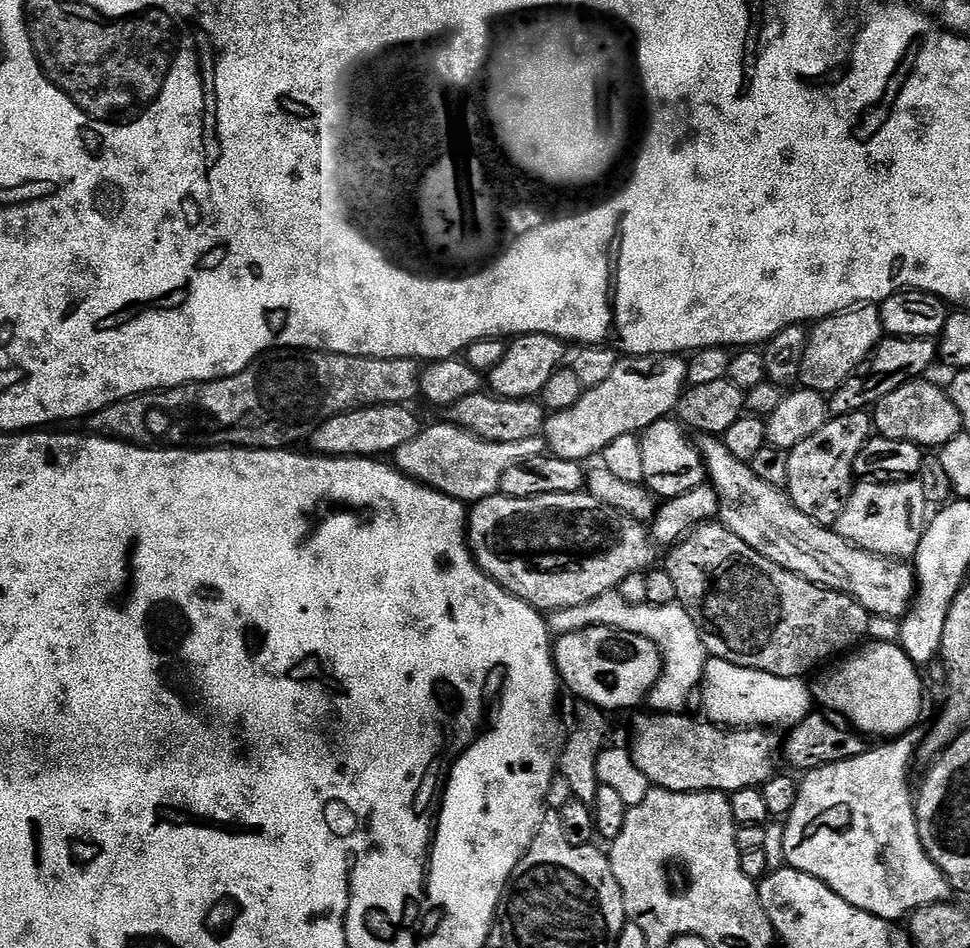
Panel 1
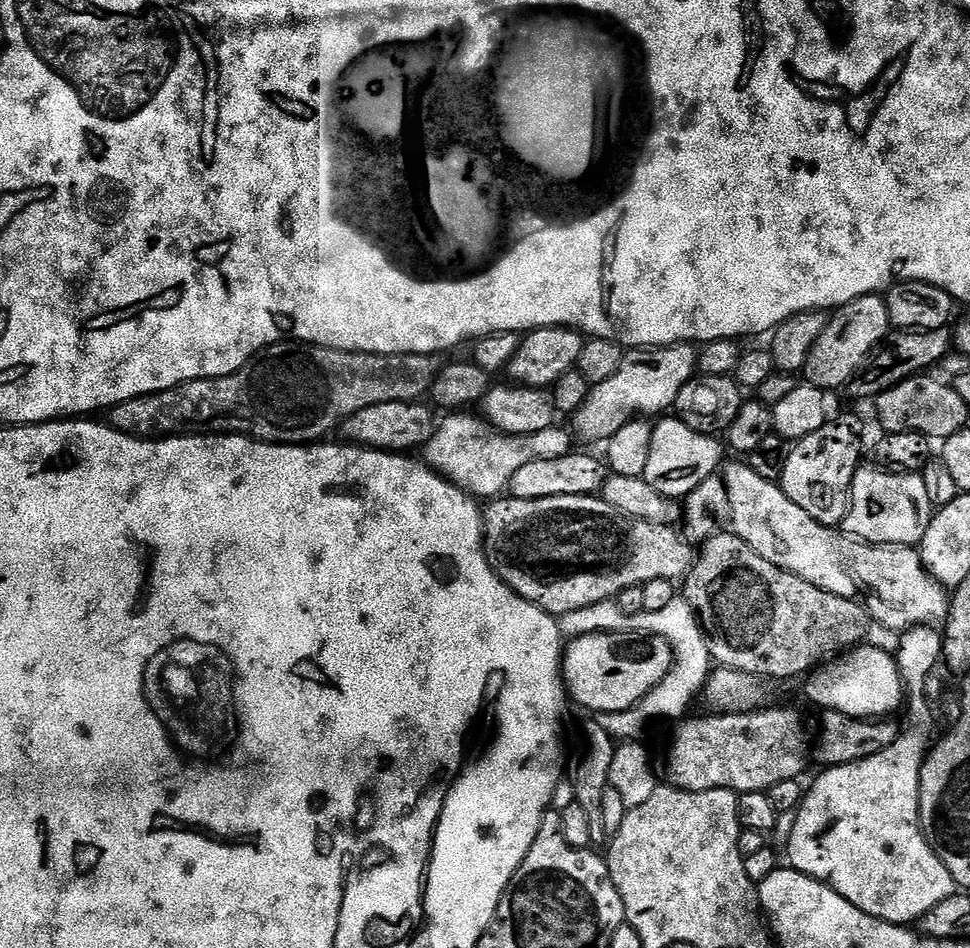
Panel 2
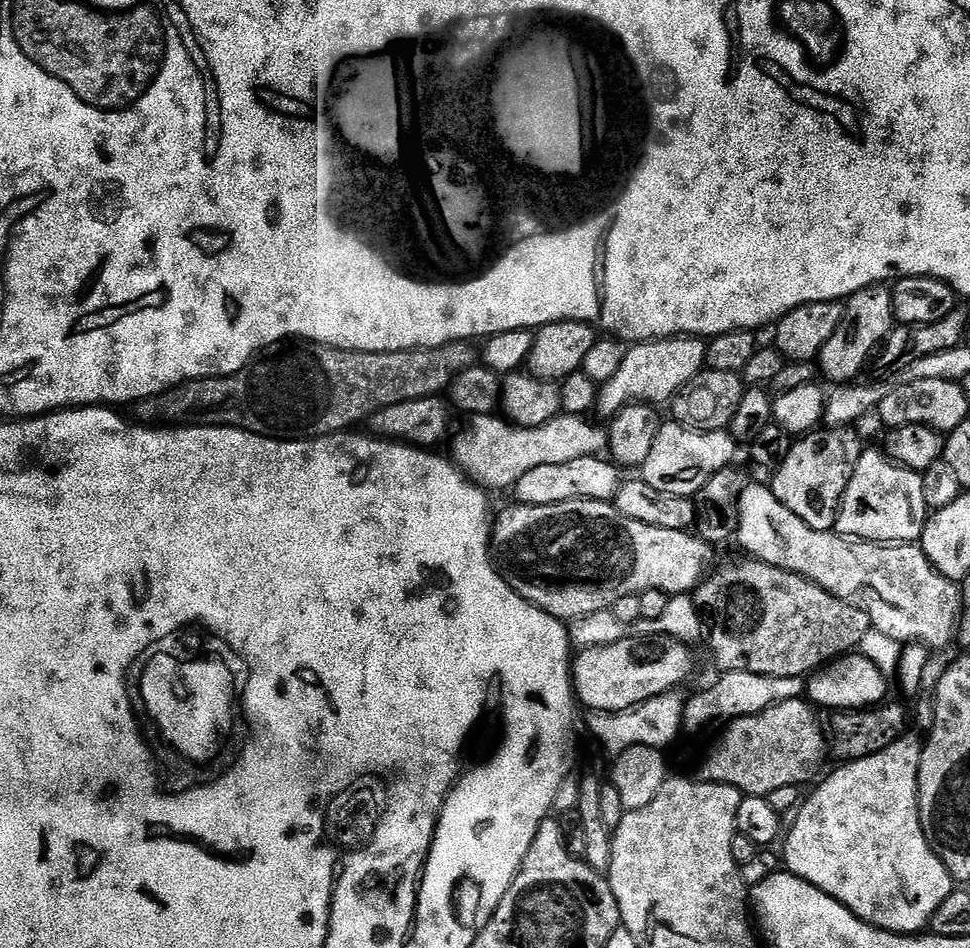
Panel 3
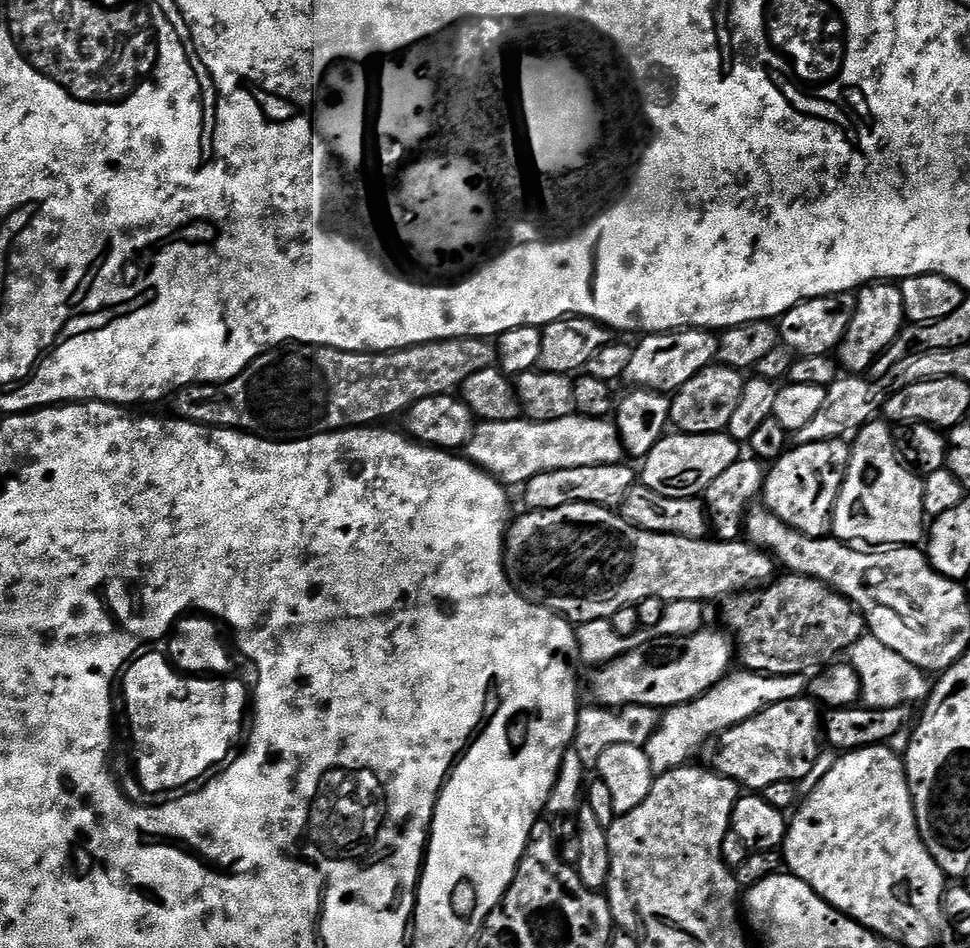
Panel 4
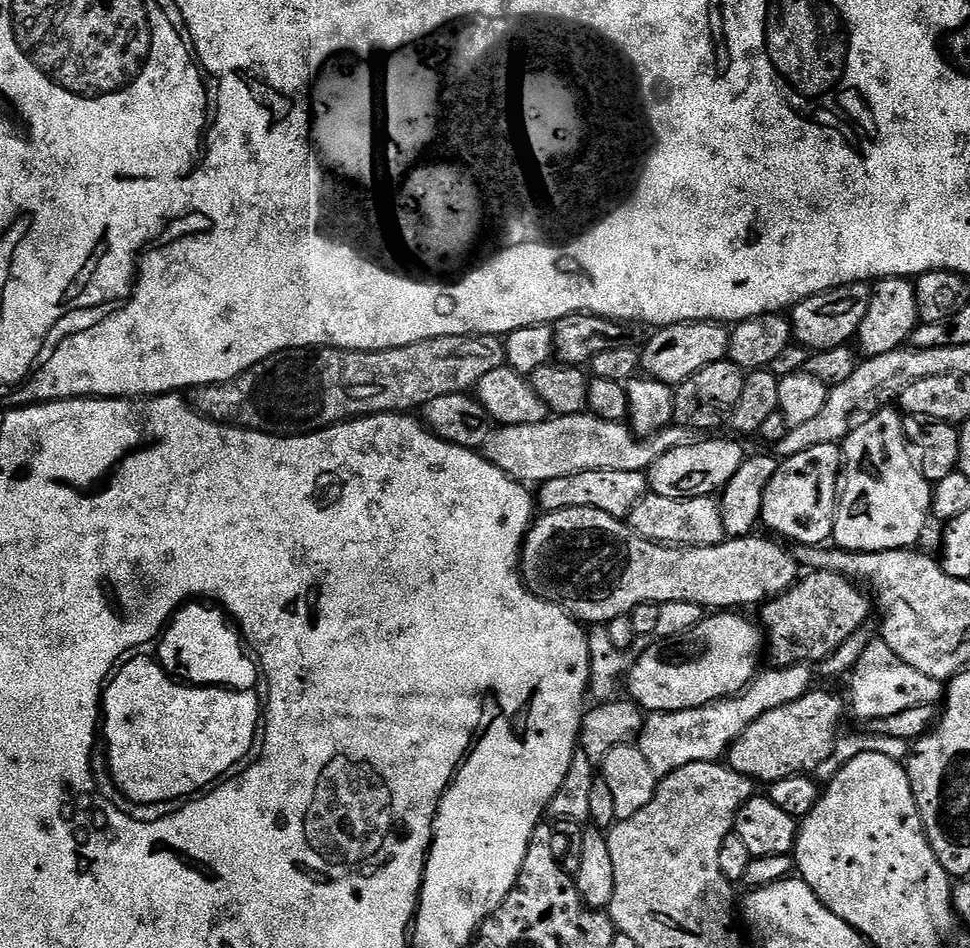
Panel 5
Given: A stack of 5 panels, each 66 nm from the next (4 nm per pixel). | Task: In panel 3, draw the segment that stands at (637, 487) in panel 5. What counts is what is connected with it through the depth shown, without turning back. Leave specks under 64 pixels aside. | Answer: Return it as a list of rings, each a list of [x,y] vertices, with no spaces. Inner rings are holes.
[[[603,455],[574,458],[571,462],[562,462],[559,466],[538,466],[530,470],[523,478],[518,478],[514,489],[519,503],[530,506],[554,506],[558,502],[571,500],[615,501],[622,483],[622,472],[611,459]]]

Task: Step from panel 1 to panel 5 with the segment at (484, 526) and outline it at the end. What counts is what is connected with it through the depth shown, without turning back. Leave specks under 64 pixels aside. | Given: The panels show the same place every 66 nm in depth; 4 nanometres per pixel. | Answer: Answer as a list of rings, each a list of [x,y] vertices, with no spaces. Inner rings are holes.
[[[554,510],[533,519],[532,527],[524,538],[524,547],[520,550],[519,573],[524,577],[525,588],[535,596],[557,604],[569,616],[588,626],[606,626],[614,618],[627,616],[639,604],[694,602],[705,610],[744,610],[747,604],[760,606],[775,596],[781,596],[796,583],[802,572],[797,557],[793,553],[791,556],[783,548],[783,543],[760,535],[726,538],[720,544],[701,548],[656,544],[642,538],[624,520],[602,514],[602,510]]]

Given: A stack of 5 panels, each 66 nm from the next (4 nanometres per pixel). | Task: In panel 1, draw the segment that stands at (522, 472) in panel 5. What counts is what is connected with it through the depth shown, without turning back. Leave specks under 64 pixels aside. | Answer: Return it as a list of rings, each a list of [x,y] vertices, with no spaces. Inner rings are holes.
[[[454,423],[432,424],[425,427],[406,446],[398,446],[394,466],[412,480],[438,490],[455,500],[475,502],[500,492],[502,474],[515,464],[525,464],[530,458],[543,456],[546,444],[540,436],[526,442],[486,442]]]

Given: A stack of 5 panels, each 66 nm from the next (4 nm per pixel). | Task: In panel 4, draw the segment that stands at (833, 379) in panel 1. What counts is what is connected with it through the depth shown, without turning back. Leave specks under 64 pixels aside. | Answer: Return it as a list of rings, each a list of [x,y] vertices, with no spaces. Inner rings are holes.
[[[876,282],[864,285],[856,292],[854,318],[850,318],[850,326],[838,349],[838,363],[841,369],[848,374],[867,373],[867,368],[877,363],[878,358],[895,342],[905,326],[899,283]]]

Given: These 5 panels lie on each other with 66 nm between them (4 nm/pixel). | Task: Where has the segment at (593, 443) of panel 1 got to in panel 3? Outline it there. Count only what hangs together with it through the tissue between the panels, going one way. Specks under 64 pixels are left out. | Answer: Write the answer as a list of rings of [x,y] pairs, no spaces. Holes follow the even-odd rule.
[[[674,336],[666,340],[649,340],[631,345],[618,374],[610,382],[599,385],[596,393],[595,415],[617,416],[627,404],[667,405],[677,392],[705,367],[708,346],[695,336]]]

